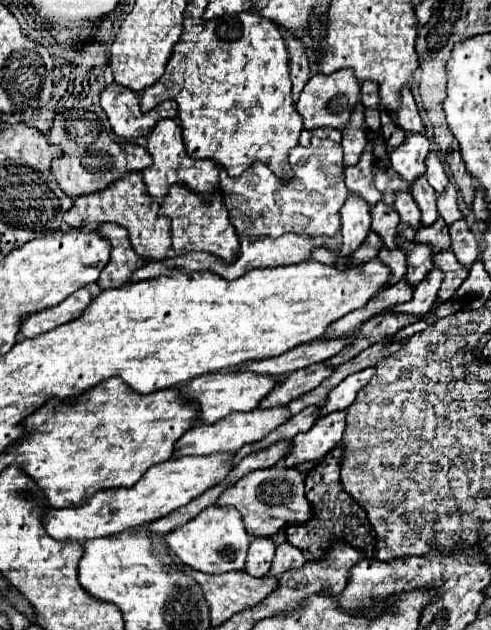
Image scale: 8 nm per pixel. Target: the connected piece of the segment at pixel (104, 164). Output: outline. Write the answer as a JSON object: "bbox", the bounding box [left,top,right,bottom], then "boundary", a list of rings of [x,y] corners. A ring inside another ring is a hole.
{"bbox":[49,109,151,199],"boundary":[[[69,109],[63,113],[55,113],[53,127],[49,131],[49,143],[55,143],[63,149],[63,155],[53,159],[51,171],[61,187],[71,199],[81,193],[93,193],[97,189],[105,189],[113,179],[125,175],[125,171],[141,171],[151,165],[151,155],[145,147],[129,143],[129,151],[125,153],[121,145],[109,137],[103,123],[99,123],[97,113],[87,109]]]}

